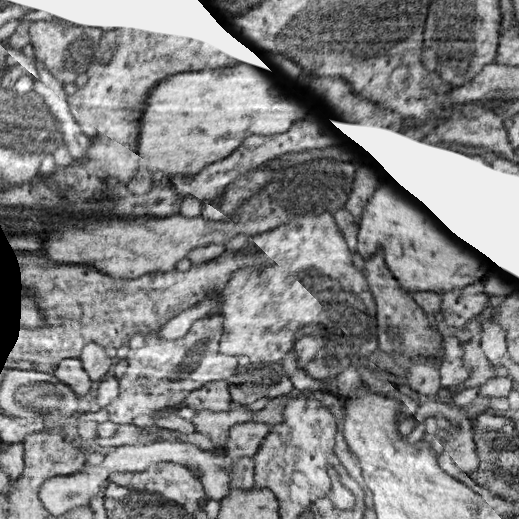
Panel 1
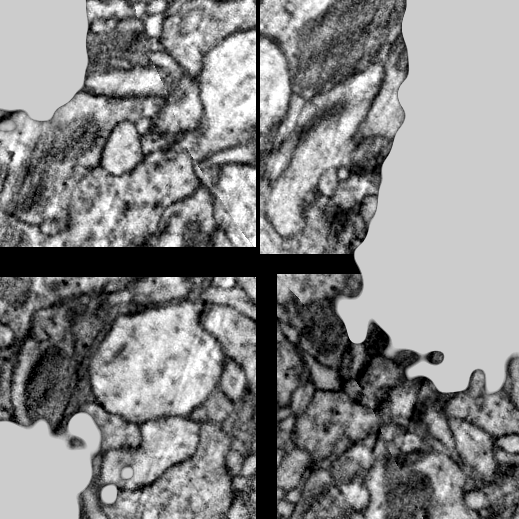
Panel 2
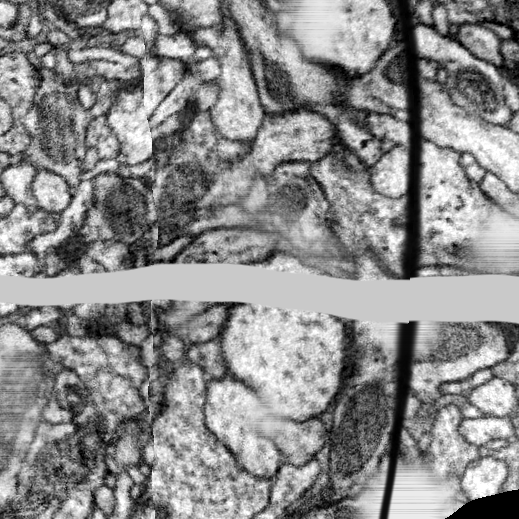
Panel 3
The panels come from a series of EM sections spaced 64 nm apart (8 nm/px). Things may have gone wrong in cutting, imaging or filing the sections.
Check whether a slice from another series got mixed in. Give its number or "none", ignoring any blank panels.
none

